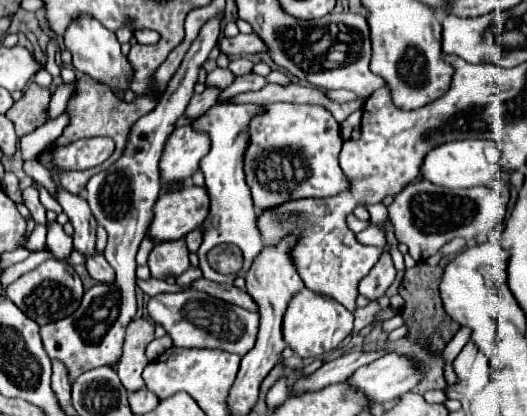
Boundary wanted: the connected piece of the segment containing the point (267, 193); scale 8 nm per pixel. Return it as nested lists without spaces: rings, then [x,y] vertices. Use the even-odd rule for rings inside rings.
[[[279,102],[279,104],[267,104],[265,110],[267,112],[263,116],[253,118],[249,126],[251,142],[245,152],[247,184],[251,186],[251,194],[253,194],[253,202],[257,210],[279,206],[287,200],[297,200],[297,198],[329,198],[349,186],[337,160],[341,152],[341,144],[343,144],[339,124],[325,108]]]

